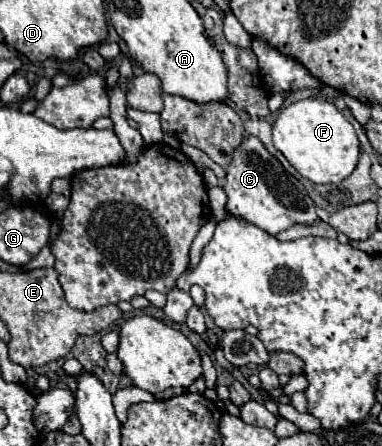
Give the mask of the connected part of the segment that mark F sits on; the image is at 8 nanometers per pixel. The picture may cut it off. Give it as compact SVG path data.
M324 98L298 100L278 112L274 122L274 146L286 160L314 184L338 184L358 164L360 142L346 116Z

